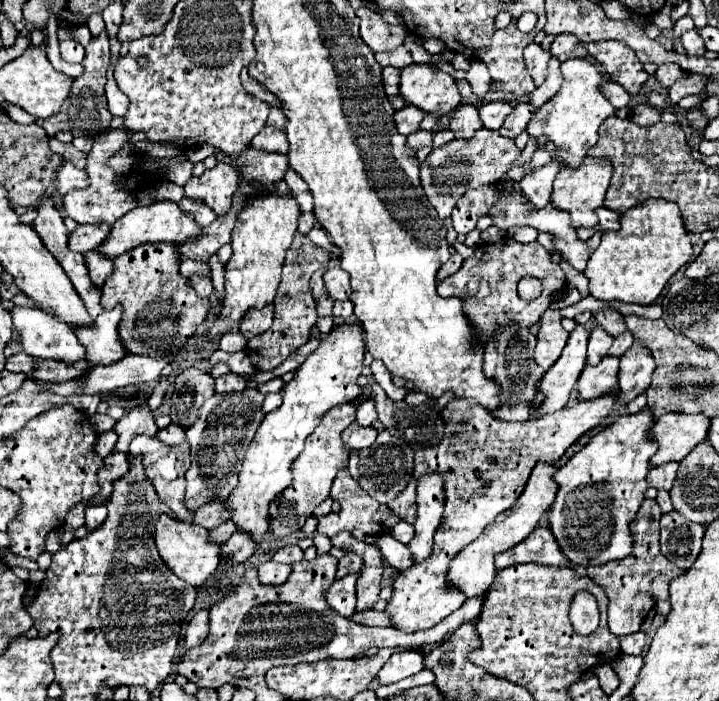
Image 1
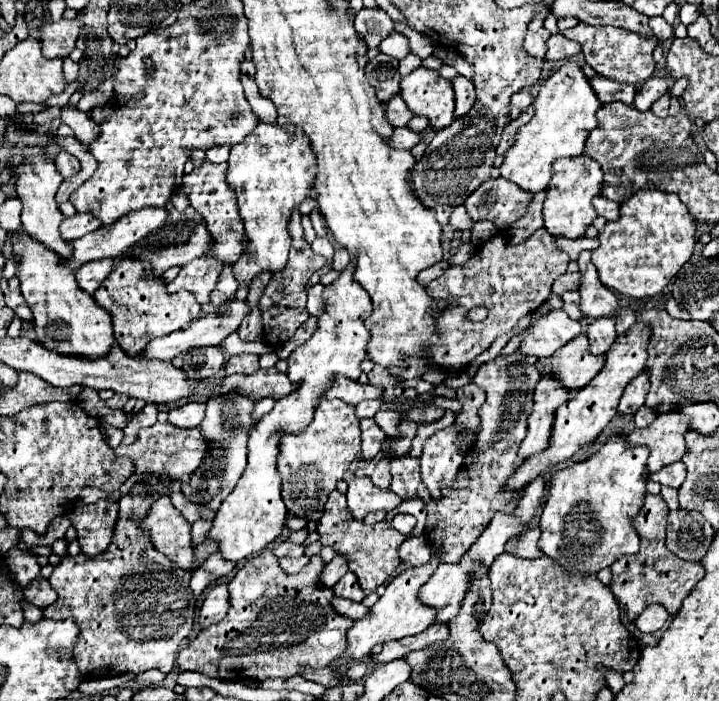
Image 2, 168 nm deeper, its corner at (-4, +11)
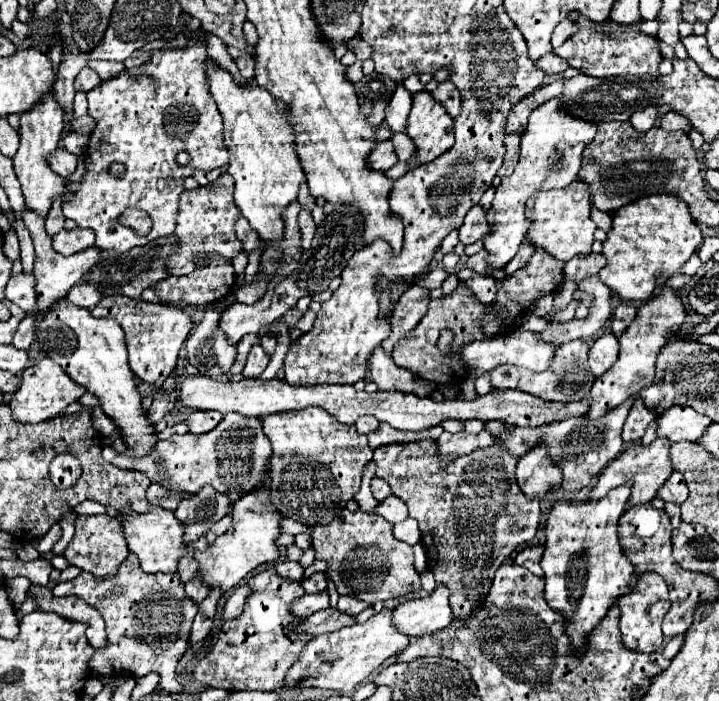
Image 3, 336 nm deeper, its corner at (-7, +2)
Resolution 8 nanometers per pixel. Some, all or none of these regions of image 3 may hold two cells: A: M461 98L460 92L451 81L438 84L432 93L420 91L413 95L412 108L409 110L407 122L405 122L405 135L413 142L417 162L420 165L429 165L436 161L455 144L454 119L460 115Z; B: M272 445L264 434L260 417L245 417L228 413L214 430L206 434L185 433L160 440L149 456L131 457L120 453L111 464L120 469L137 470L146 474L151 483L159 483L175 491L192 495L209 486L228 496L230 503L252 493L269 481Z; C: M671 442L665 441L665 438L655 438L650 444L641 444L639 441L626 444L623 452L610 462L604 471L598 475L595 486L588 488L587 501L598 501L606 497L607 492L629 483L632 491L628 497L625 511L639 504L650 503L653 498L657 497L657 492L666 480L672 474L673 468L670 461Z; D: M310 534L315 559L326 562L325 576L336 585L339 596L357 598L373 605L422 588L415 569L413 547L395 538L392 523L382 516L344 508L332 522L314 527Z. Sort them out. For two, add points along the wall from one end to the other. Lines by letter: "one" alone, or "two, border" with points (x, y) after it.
A: two, border (431, 93), (432, 98), (453, 119)
B: one
C: one
D: one

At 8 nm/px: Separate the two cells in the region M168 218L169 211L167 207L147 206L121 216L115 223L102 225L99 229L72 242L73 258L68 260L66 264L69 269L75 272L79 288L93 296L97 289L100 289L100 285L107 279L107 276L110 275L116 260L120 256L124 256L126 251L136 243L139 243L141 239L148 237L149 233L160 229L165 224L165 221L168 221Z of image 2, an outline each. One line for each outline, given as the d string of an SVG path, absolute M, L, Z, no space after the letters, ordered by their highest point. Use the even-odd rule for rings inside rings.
M147 206L142 209L136 209L132 213L121 216L115 223L102 225L99 229L72 242L73 258L72 260L68 260L66 264L74 272L78 267L81 267L81 265L89 261L95 261L101 258L118 259L120 256L124 256L129 248L139 243L141 239L148 237L149 233L160 229L165 224L165 221L168 221L168 218L169 211L167 207Z
M101 258L78 267L74 272L79 288L93 296L97 289L100 289L100 285L107 279L107 276L110 275L116 260L116 258Z

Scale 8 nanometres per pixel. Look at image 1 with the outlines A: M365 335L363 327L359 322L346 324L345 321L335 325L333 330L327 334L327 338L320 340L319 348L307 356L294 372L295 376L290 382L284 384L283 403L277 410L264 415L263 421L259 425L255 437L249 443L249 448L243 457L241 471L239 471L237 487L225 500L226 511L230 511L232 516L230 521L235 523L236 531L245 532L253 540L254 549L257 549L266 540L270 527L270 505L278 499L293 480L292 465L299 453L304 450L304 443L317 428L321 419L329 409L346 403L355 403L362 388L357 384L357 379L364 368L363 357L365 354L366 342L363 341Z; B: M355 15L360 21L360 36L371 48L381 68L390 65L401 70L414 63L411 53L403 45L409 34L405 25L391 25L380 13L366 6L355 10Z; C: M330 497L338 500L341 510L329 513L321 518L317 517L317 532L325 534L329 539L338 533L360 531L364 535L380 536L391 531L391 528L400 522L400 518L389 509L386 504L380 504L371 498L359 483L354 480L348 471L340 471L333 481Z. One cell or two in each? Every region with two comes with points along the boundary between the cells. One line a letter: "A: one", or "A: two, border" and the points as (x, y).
A: one
B: two, border (402, 45), (398, 45), (392, 50), (387, 49), (374, 53)
C: one

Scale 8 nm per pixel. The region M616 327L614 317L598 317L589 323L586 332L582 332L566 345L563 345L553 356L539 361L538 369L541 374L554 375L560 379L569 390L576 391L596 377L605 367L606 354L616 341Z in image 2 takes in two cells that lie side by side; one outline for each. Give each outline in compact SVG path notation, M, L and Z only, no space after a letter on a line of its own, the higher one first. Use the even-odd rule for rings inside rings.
M598 317L589 323L586 329L589 351L592 355L603 355L609 352L616 341L616 327L614 317Z
M582 332L553 356L539 361L541 374L554 375L569 390L576 391L596 377L605 367L606 354L592 355L586 332Z

